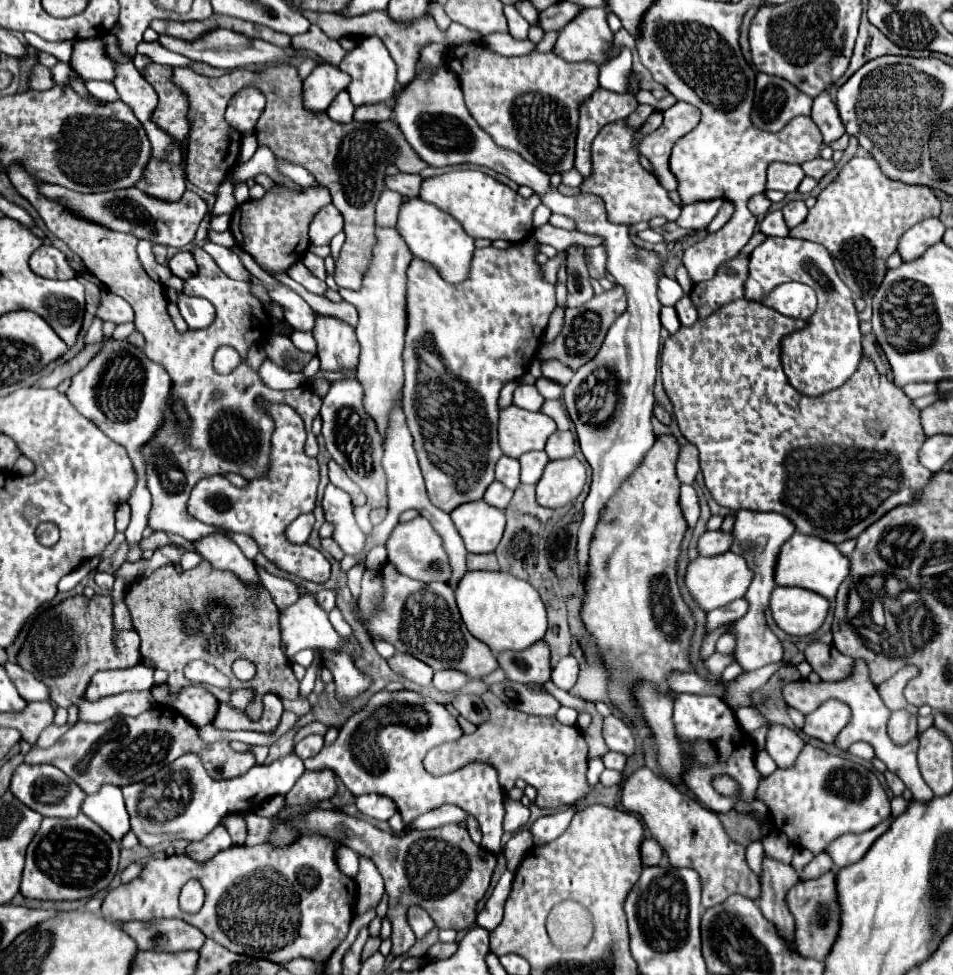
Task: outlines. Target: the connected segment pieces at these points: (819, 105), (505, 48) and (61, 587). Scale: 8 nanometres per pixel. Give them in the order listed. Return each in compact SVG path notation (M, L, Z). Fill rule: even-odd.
M821 92L815 102L813 102L813 112L811 112L813 122L823 134L823 144L835 142L841 134L845 134L845 128L841 124L841 118L837 116L837 106L831 100L829 92Z
M489 34L485 38L485 44L503 54L503 56L523 56L523 54L531 54L535 50L535 44L531 40L515 40L511 34Z
M93 558L93 560L89 560L87 564L83 564L77 572L71 572L71 574L67 574L67 576L63 576L58 583L58 592L69 592L73 590L85 576L87 576L87 572L89 570L93 570L93 568L97 568L97 564L99 564L99 560L101 558Z

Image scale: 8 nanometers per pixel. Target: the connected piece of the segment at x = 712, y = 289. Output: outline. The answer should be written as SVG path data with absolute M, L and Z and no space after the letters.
M755 232L733 260L727 260L717 268L711 280L699 282L693 286L689 296L699 312L699 318L705 318L707 314L711 314L715 308L719 308L719 304L727 304L743 298L745 280L749 276L749 270L747 270L749 256L763 240L765 236L761 236L761 232Z

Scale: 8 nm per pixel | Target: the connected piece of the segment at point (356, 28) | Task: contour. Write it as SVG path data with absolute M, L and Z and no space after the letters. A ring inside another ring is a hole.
M375 10L375 12L367 12L363 16L341 16L341 14L313 14L313 12L301 12L305 14L305 18L311 22L311 24L317 24L329 38L343 38L343 36L379 36L383 40L383 44L387 46L387 50L391 52L393 60L397 62L397 80L399 84L407 84L407 80L415 78L415 62L419 60L419 54L421 54L421 48L425 44L431 44L431 42L439 42L439 44L461 44L465 40L475 40L477 34L457 22L453 22L445 32L437 28L435 20L431 16L421 16L417 20L413 20L411 24L403 24L403 22L395 22L387 10Z

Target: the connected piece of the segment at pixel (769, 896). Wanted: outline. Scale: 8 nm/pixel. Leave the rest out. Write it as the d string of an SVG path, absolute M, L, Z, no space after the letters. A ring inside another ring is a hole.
M763 858L763 878L761 878L761 898L759 908L763 916L775 924L779 936L795 948L795 924L793 916L785 908L785 892L799 882L799 874L791 864L783 864L771 858Z

